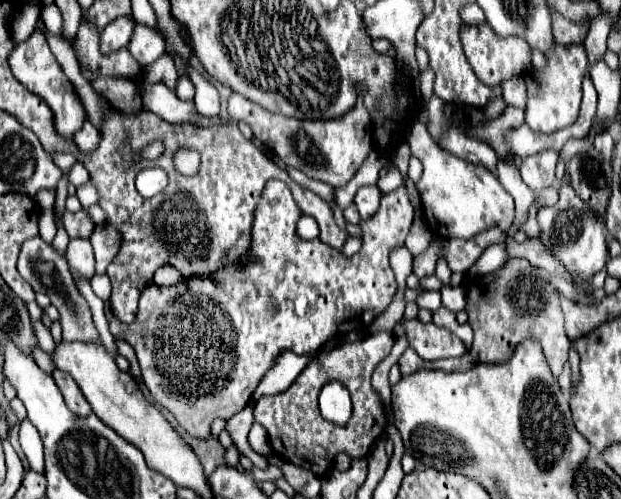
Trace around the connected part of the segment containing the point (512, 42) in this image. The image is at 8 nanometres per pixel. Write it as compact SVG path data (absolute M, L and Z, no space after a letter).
M487 22L477 24L477 26L463 24L461 26L461 42L463 42L463 50L465 50L465 56L467 56L473 72L487 86L499 86L501 80L511 78L513 74L529 72L533 66L531 64L531 48L527 46L525 38L519 38L519 36L499 38L499 34L495 34L495 30L491 30L491 26L487 26Z

